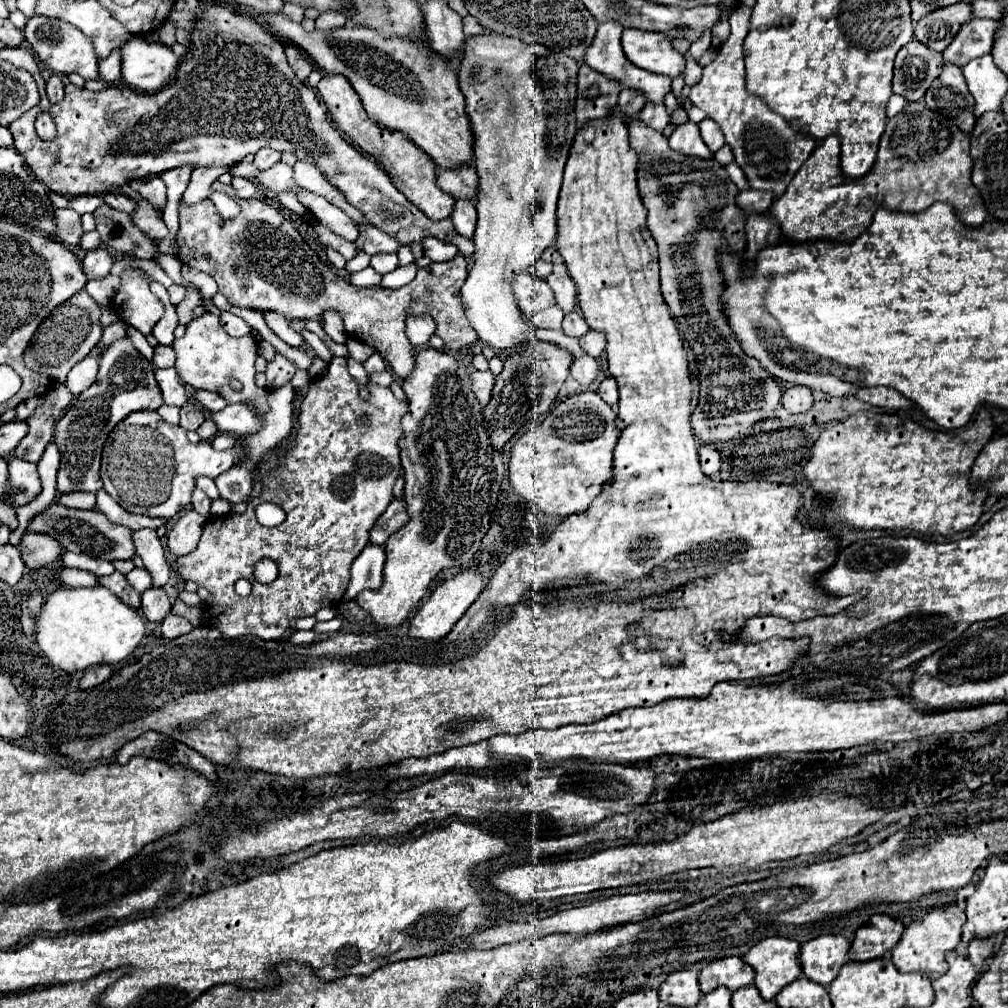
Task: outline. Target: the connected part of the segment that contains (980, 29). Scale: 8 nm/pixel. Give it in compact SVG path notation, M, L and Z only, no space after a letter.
M973 17L969 23L961 27L953 43L943 51L945 63L965 67L971 59L991 53L995 43L995 33L999 31L999 27L1001 27L999 21Z

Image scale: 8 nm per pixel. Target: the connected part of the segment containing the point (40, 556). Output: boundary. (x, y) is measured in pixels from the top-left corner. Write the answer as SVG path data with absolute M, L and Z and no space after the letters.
M25 533L21 541L21 555L27 567L39 569L51 565L63 555L63 545L45 533Z

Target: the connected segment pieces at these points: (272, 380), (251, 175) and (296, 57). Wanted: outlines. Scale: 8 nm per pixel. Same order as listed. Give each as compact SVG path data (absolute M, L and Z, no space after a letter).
M277 355L269 365L267 365L267 389L279 389L281 385L285 385L287 381L291 381L291 377L295 375L297 365L291 363L289 359L285 359L283 355Z
M241 161L241 163L237 163L237 165L233 165L231 169L229 169L229 173L233 175L233 177L247 177L247 179L255 179L257 177L257 173L259 173L259 169L253 165L253 163L247 163L247 161Z
M285 47L285 55L287 55L287 61L291 65L291 69L295 71L295 75L299 77L299 81L307 83L307 77L309 73L313 71L313 63L297 49L297 47Z

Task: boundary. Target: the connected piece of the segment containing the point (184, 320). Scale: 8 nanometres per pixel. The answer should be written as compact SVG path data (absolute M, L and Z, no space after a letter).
M189 291L187 297L177 305L177 315L179 315L179 325L187 325L193 319L193 309L199 305L201 299L195 291Z

